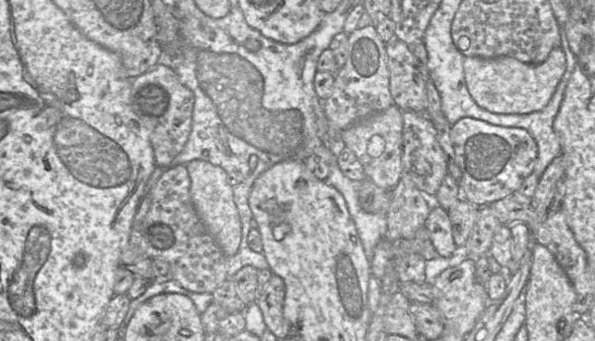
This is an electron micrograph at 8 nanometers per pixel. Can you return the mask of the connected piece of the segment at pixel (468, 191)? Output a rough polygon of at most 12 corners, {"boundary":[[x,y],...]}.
{"boundary":[[463,117],[451,126],[461,197],[514,194],[538,147],[524,128]]}

